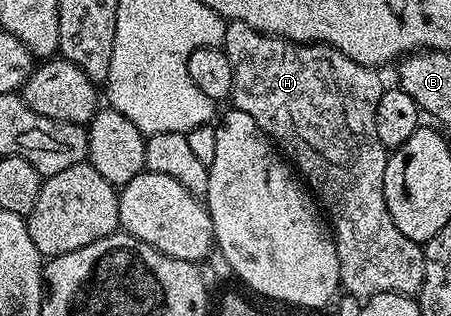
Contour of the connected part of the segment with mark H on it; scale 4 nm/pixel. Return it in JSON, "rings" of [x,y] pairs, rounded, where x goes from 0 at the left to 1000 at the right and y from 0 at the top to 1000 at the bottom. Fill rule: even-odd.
{"rings":[[[508,70],[492,155],[519,218],[512,335],[554,358],[645,506],[732,709],[754,829],[756,911],[792,940],[838,927],[920,937],[940,886],[940,785],[882,728],[874,687],[865,687],[865,661],[856,661],[851,551],[865,478],[838,446],[838,396],[829,396],[838,320],[856,282],[856,263],[843,253],[845,228],[767,180],[745,149],[725,149],[718,136],[647,136],[612,111],[583,111],[552,73]]]}

